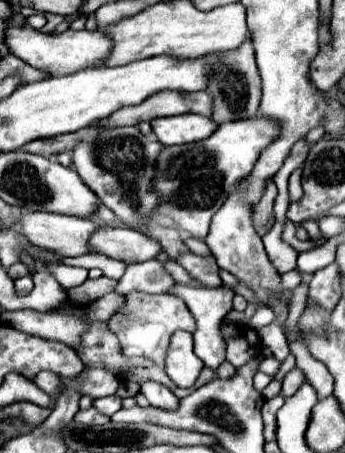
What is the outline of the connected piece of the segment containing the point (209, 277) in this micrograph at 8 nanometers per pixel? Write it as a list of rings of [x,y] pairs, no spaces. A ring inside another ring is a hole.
[[[186,252],[178,258],[178,264],[182,264],[186,268],[186,272],[196,278],[198,282],[202,282],[204,286],[220,286],[222,280],[218,276],[218,266],[214,262],[214,258],[202,258],[202,256],[196,256],[192,252]]]

